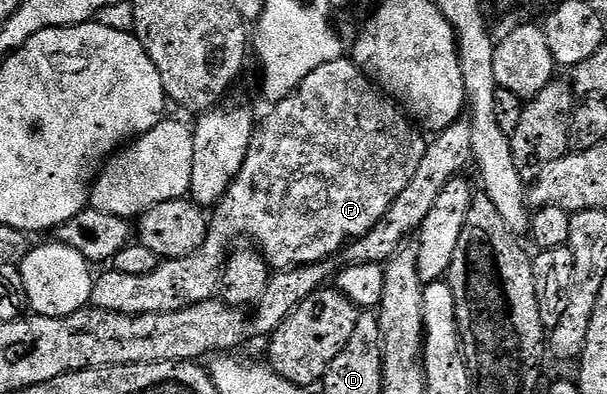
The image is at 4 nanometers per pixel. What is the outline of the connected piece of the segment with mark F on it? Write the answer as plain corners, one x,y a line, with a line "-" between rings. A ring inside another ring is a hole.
350,60
321,64
320,68
316,68
299,84
293,94
288,95
286,99
273,103
269,109
271,109
270,115
262,123
259,121
253,131
253,138
250,141
249,148
247,148
247,156
239,170
239,174
231,181
230,187
224,192
209,215
204,244
200,244
200,248
196,252
192,252
183,258
167,258
159,261
158,267
154,271
148,272
147,275
125,275
113,268
107,269
107,274
100,276
98,274
93,279
91,288
90,301
93,309
105,310
107,314
167,314
168,312
183,310
189,306
195,306
201,302
211,301
215,297
218,279
222,275
227,257
235,245
233,242
238,237
251,238
255,242
253,245
257,247
270,270
274,272
292,270
296,266
311,266
317,262
333,259
335,257
333,254
338,249
339,253
343,247
353,242
354,239
363,238
382,219
384,212
388,212
388,208
396,200
396,196
400,196
400,192
404,192
404,188
408,188
412,176
416,176
416,168
420,168
421,157
424,156
427,148
427,139
421,138
423,135
415,129
411,119

